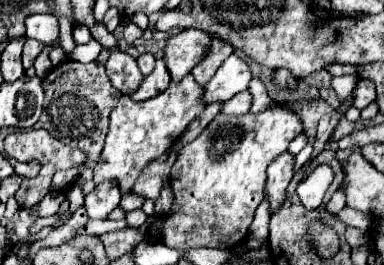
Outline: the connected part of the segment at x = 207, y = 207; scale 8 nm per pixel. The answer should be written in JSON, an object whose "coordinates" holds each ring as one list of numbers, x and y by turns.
{"coordinates":[[272,103,262,113,246,113,240,117,216,115,216,119,190,143,182,149,176,163,170,171,170,187,174,191,174,205,162,225,162,243,172,249,190,249,190,247,228,247,246,241,248,227,252,223,254,211,264,199,266,185,266,167,276,159,276,155,288,149,288,143,302,131,302,119,286,103]]}

